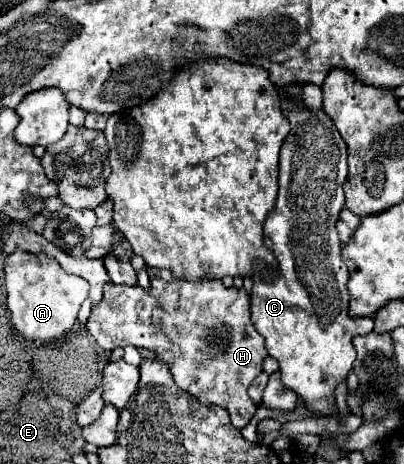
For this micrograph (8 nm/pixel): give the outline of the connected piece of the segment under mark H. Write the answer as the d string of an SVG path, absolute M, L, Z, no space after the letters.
M147 268L151 288L143 290L139 286L117 286L109 284L105 288L105 296L99 304L93 304L87 330L97 340L97 344L105 350L113 350L119 346L143 346L157 352L159 360L171 366L173 378L177 386L189 394L193 394L201 402L217 404L229 410L231 422L237 428L243 428L253 418L257 406L247 396L249 384L263 372L263 360L267 358L265 338L259 336L251 322L251 310L249 310L249 296L241 288L237 290L227 288L221 280L177 280L169 270L159 268Z

